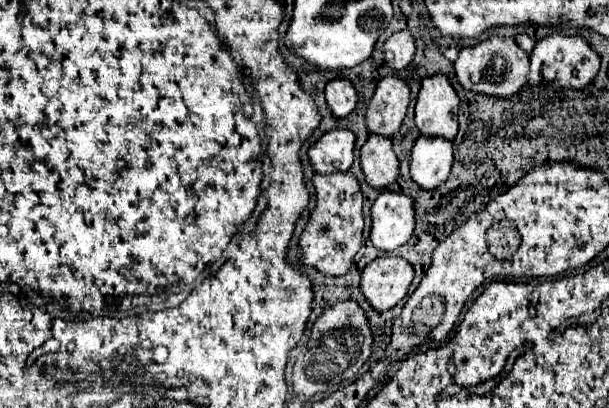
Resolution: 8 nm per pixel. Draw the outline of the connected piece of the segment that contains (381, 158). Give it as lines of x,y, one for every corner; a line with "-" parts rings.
370,134
360,152
362,170
366,180
374,188
386,188
398,180
398,158
392,150
392,140
388,136

